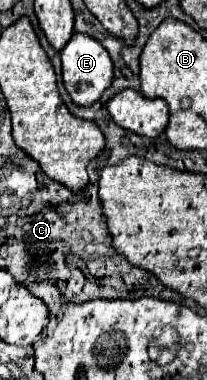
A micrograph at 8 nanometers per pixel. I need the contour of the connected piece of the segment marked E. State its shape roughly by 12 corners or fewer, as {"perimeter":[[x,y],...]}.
{"perimeter":[[74,34],[62,80],[76,106],[98,102],[114,80],[104,46]]}

